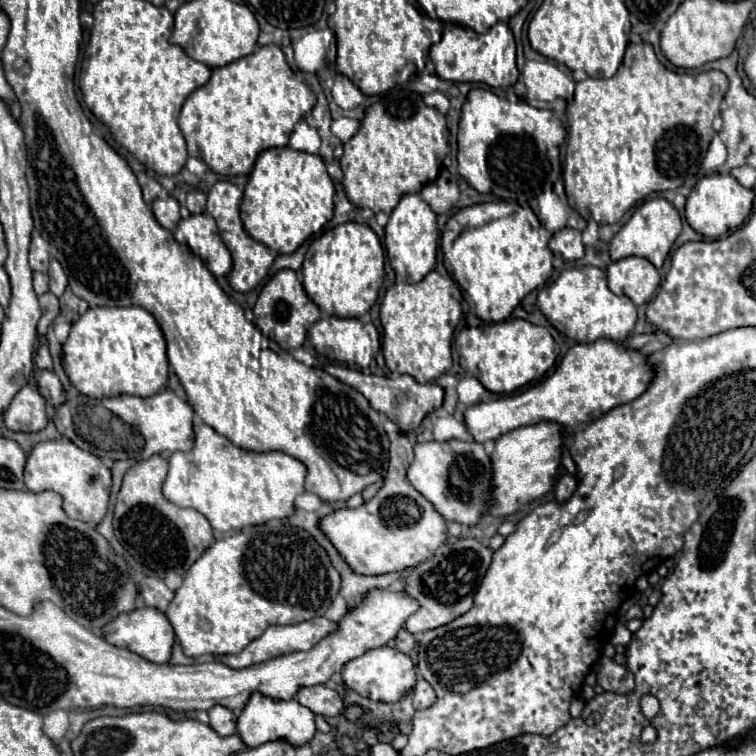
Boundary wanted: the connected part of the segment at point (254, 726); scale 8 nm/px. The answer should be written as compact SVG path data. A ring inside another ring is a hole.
M255 692L251 694L249 702L245 704L245 708L241 710L237 718L237 732L241 740L251 748L261 746L265 742L279 740L279 738L291 742L293 746L303 746L311 742L317 728L315 728L315 714L309 712L309 708L297 704L297 700L273 700L269 696Z

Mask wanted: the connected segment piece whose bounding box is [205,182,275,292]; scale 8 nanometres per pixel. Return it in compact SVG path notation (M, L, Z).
M217 182L209 190L205 212L215 218L217 226L219 226L219 234L221 234L221 238L223 238L223 242L229 248L231 258L233 258L233 270L229 274L229 286L233 290L237 290L237 292L249 292L249 290L253 290L255 286L259 286L265 280L265 276L269 274L269 268L271 268L275 256L273 256L273 252L265 244L255 242L243 230L243 222L239 218L241 198L243 198L243 192L235 184L231 184L231 182Z

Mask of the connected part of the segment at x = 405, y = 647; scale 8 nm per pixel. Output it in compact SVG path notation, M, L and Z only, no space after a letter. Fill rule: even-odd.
M405 628L399 630L399 634L395 638L395 648L401 650L403 654L409 654L413 650L413 646L415 646L415 636L411 632L407 632Z

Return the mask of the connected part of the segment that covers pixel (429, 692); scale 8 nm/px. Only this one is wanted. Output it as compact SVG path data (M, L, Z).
M419 680L413 688L413 708L417 710L423 710L423 708L429 708L435 704L435 692L433 688L429 686L427 680Z

